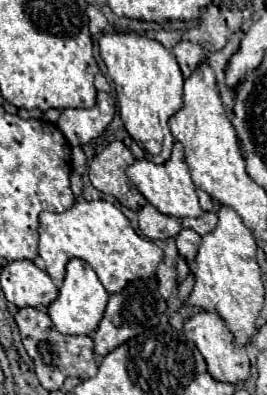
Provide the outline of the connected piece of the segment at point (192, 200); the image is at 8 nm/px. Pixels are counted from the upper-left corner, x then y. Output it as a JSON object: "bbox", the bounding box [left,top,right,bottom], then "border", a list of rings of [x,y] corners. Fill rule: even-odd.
{"bbox":[126,142,202,218],"border":[[[174,142],[172,148],[172,156],[168,162],[164,164],[154,164],[148,158],[142,160],[134,160],[132,166],[128,166],[126,176],[134,182],[134,186],[140,190],[140,194],[152,204],[156,206],[162,214],[170,214],[176,218],[184,218],[184,216],[192,216],[198,218],[202,216],[202,208],[198,204],[198,196],[196,196],[196,186],[190,180],[190,168],[184,160],[184,148],[180,142]]]}

